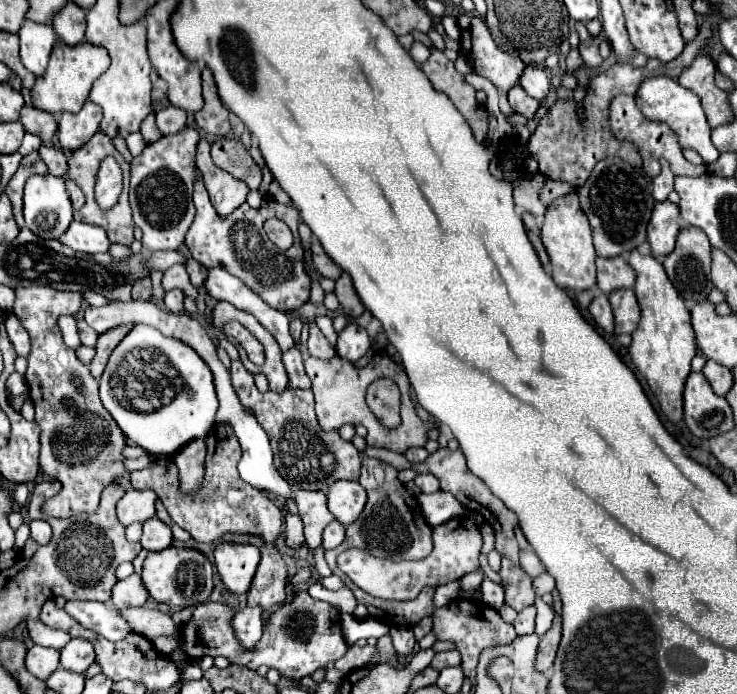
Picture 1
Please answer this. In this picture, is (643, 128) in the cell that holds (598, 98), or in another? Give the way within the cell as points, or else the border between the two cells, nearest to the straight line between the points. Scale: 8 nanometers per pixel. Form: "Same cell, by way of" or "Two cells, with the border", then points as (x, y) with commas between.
Two cells, with the border (634, 96), (620, 95), (614, 97), (608, 107), (608, 119), (610, 131), (613, 132), (616, 139), (635, 145), (643, 161), (642, 169)

